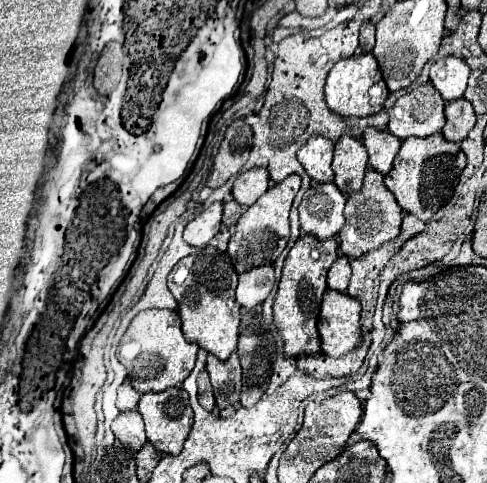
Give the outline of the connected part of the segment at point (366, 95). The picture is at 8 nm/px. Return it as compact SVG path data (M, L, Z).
M372 52L342 58L334 64L326 78L326 104L340 116L370 116L384 108L384 100L388 98L388 88L382 72L378 70L378 62Z

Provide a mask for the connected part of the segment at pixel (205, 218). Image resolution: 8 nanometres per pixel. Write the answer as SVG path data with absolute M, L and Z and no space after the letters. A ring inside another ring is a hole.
M214 202L202 214L198 214L192 222L188 222L184 230L184 240L198 248L206 246L220 232L220 222L222 222L220 218L222 218L222 204Z

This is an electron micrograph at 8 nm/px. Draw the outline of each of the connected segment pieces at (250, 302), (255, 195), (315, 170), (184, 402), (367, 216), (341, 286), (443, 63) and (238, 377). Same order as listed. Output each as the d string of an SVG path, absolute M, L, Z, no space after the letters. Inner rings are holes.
M258 266L240 274L240 282L236 288L236 302L244 308L256 308L266 300L274 286L274 268Z
M250 168L242 172L234 186L232 186L232 196L238 204L242 206L252 206L270 186L270 176L266 168Z
M312 134L310 140L298 150L296 156L312 180L330 182L332 180L332 168L330 168L332 152L334 152L332 140L320 134Z
M168 388L164 392L146 392L140 398L138 410L144 418L146 424L146 436L148 440L154 444L156 450L164 452L164 454L180 454L182 444L188 438L188 430L192 426L192 408L188 402L188 392L182 388Z
M368 168L366 176L364 176L362 190L358 190L358 192L348 196L346 208L344 208L344 216L346 216L346 224L338 232L338 238L340 238L340 250L348 258L358 258L360 254L370 252L370 250L382 246L384 242L396 238L396 234L400 234L402 208L394 200L392 192L384 186L382 174L372 170L372 168Z
M340 256L328 270L328 288L336 292L346 292L350 282L350 262L346 256Z
M456 56L440 58L430 68L430 82L434 84L434 88L442 94L446 102L462 98L468 76L470 76L468 64Z
M232 352L228 360L218 360L216 356L208 354L206 370L210 374L216 406L228 408L236 406L238 408L238 398L240 398L240 386L242 386L242 368L238 360L238 352Z

